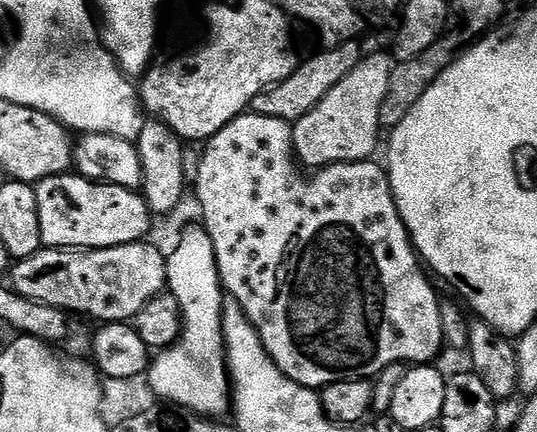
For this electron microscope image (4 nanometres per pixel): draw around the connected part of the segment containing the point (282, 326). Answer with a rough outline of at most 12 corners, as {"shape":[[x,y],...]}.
{"shape":[[241,114],[194,193],[290,380],[445,349],[376,160],[300,175]]}

